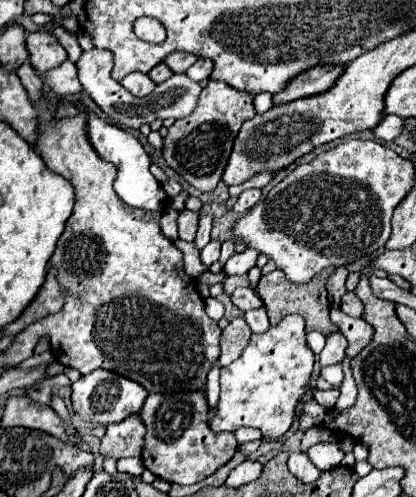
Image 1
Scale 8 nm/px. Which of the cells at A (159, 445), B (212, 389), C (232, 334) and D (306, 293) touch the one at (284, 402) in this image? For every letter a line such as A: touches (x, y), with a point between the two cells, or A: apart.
A: touches (215, 431)
B: touches (219, 392)
C: touches (241, 353)
D: touches (290, 314)

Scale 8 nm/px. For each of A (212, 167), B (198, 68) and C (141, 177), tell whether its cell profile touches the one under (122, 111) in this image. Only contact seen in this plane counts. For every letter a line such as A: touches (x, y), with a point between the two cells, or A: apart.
A: touches (193, 109)
B: touches (191, 78)
C: touches (120, 126)

